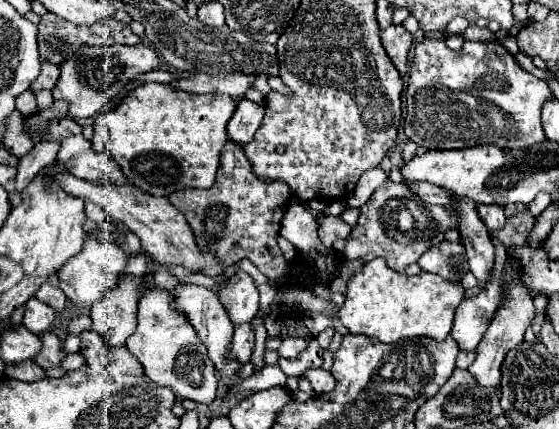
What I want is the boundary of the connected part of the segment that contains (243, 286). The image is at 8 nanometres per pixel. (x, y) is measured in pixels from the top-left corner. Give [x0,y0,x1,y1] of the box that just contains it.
[220,272,258,326]

